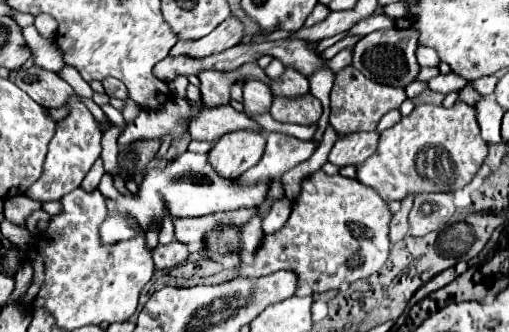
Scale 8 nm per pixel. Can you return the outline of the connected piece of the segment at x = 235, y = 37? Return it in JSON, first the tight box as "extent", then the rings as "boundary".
{"extent":[171,17,243,57],"boundary":[[[229,17],[219,27],[215,27],[209,35],[197,39],[197,41],[177,41],[171,49],[171,55],[189,55],[189,57],[207,57],[213,53],[219,53],[227,47],[233,47],[241,41],[243,25]]]}

